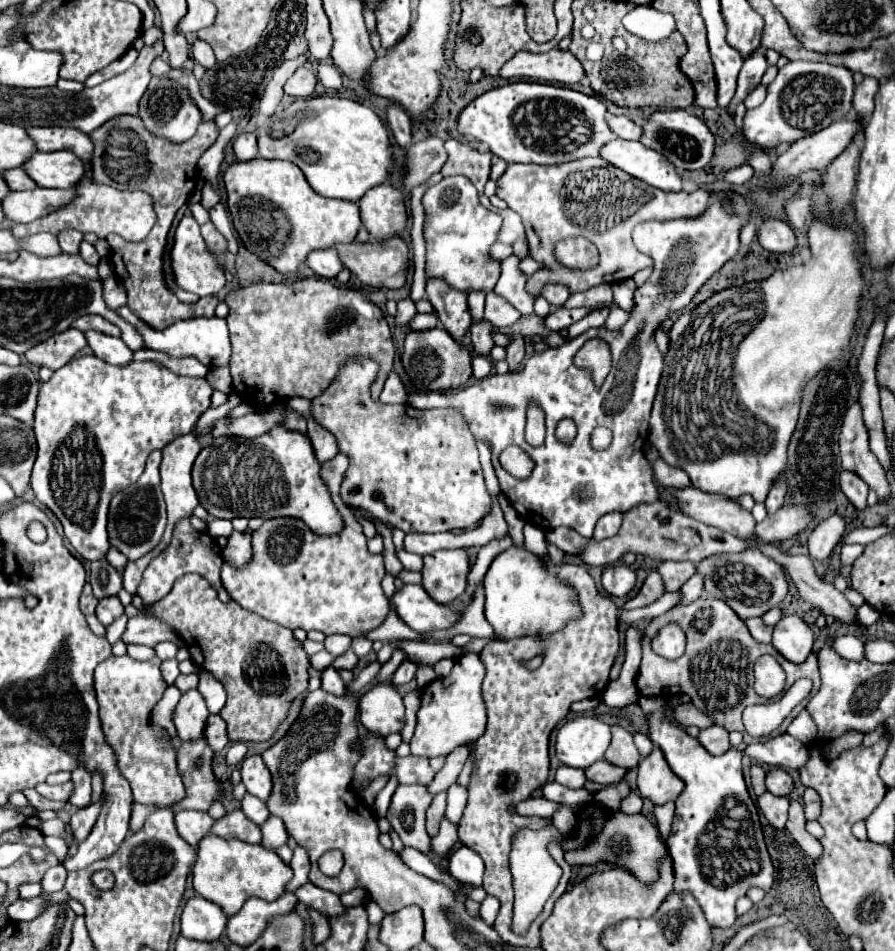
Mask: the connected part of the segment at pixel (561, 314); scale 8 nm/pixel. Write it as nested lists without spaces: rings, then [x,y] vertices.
[[[555,308],[547,318],[545,318],[545,326],[549,330],[565,330],[569,328],[573,322],[577,322],[579,318],[583,318],[589,310],[587,308],[575,308],[575,310],[567,310],[567,308]]]

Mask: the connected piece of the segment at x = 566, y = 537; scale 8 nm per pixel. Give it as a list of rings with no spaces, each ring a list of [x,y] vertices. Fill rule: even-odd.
[[[557,527],[546,532],[546,541],[557,546],[565,553],[576,555],[589,540],[582,537],[573,529]]]

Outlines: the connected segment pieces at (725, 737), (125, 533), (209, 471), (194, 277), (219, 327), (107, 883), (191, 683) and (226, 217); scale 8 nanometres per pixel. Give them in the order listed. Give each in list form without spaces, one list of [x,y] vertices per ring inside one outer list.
[[[709,726],[709,728],[701,730],[697,740],[713,756],[719,756],[719,754],[729,750],[729,732],[721,726]]]
[[[161,450],[151,452],[147,458],[145,472],[137,480],[137,484],[115,494],[109,506],[109,524],[107,524],[109,542],[131,560],[137,560],[147,552],[151,552],[161,542],[161,536],[165,532],[167,510],[165,510],[165,500],[160,488],[160,464]]]
[[[275,426],[267,434],[259,438],[233,438],[233,436],[217,436],[205,448],[201,448],[195,464],[193,464],[193,488],[199,496],[199,504],[209,512],[211,518],[279,518],[293,516],[301,518],[313,532],[317,534],[335,534],[343,528],[343,520],[335,510],[329,490],[319,476],[321,464],[313,454],[313,446],[309,438],[301,432],[291,432],[285,426]]]
[[[183,218],[175,230],[175,244],[171,250],[171,260],[173,260],[173,272],[177,278],[177,284],[187,290],[193,292],[197,296],[211,296],[211,294],[219,294],[225,288],[225,276],[223,272],[217,268],[217,264],[213,262],[211,254],[205,248],[205,242],[199,234],[199,224],[195,222],[195,218]]]
[[[127,306],[117,308],[117,312],[121,316],[125,316],[127,322],[131,322],[139,334],[145,340],[145,348],[153,348],[153,350],[163,350],[171,356],[195,356],[201,364],[205,364],[207,368],[219,368],[219,366],[227,366],[229,358],[231,358],[231,342],[229,342],[229,332],[227,332],[227,324],[223,318],[189,318],[189,320],[181,320],[175,322],[173,326],[165,328],[165,330],[153,330],[149,326],[145,326],[145,322],[141,322],[141,318],[137,318],[137,314],[133,314]]]
[[[101,870],[93,876],[93,882],[95,882],[95,887],[100,890],[108,890],[113,888],[113,874],[107,872],[107,870]]]
[[[189,674],[189,676],[179,676],[177,680],[175,680],[175,686],[181,690],[181,692],[185,692],[185,690],[191,690],[191,688],[197,688],[197,682],[199,682],[199,676],[197,674]]]
[[[223,204],[213,206],[209,216],[211,216],[211,222],[215,224],[215,228],[225,236],[229,252],[236,254],[238,252],[238,242],[227,206],[223,206]]]

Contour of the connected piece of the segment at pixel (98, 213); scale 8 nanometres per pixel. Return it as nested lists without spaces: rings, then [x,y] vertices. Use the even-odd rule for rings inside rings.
[[[89,166],[89,172],[85,172],[85,178],[81,178],[81,182],[73,190],[75,190],[73,202],[61,206],[59,210],[55,210],[39,220],[33,220],[27,224],[15,224],[11,230],[13,236],[19,240],[39,234],[39,232],[51,232],[57,236],[59,232],[73,228],[73,230],[79,230],[81,234],[93,232],[99,238],[105,238],[107,234],[113,232],[129,242],[141,242],[145,236],[149,236],[149,230],[153,228],[153,222],[157,220],[157,214],[153,210],[153,198],[149,198],[149,194],[123,192],[123,190],[115,190],[109,186],[101,186],[101,184],[93,182],[91,166]]]

